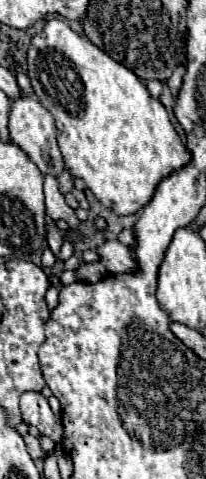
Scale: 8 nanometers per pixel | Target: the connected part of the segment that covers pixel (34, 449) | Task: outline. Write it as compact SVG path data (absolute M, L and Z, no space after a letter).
M27 433L23 439L25 439L25 445L27 445L27 451L29 451L31 459L39 459L39 457L41 457L41 445L39 445L39 439L33 437L33 435L29 435L29 433Z

